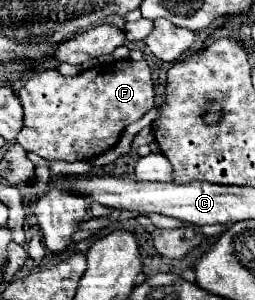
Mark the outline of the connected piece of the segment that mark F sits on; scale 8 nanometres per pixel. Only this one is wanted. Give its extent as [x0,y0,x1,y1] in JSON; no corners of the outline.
[16,61,156,161]

